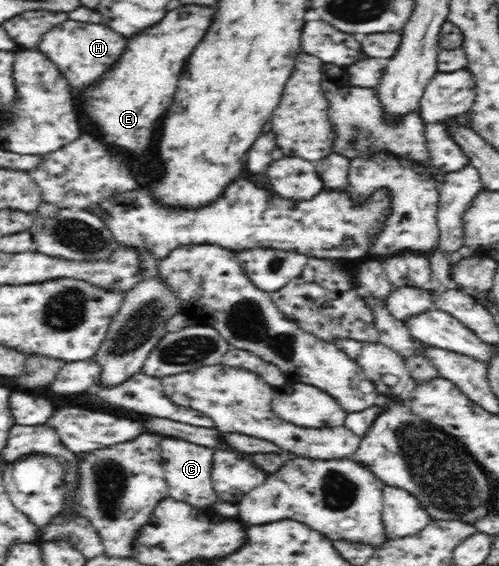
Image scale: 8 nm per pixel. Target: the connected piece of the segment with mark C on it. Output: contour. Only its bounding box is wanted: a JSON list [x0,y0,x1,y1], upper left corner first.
[162,439,220,509]

